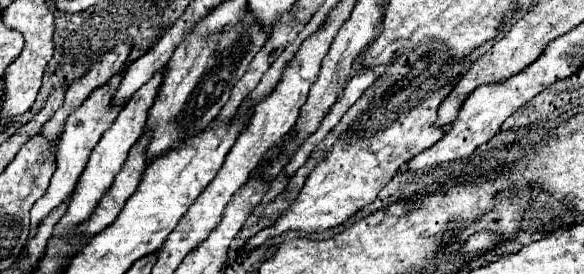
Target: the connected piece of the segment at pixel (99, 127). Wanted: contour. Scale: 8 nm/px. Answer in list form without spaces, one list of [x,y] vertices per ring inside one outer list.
[[[112,80],[112,84],[104,84],[104,88],[100,88],[98,92],[92,92],[92,96],[88,96],[88,100],[66,120],[66,130],[58,142],[58,152],[56,152],[56,170],[50,178],[50,186],[46,188],[44,196],[36,200],[36,204],[32,206],[30,212],[30,236],[36,236],[36,230],[40,226],[40,222],[56,208],[60,206],[72,192],[72,188],[76,186],[76,180],[80,178],[80,172],[84,170],[84,164],[88,162],[90,152],[94,150],[94,146],[98,144],[98,140],[102,138],[102,134],[112,126],[112,122],[116,120],[118,112],[110,112],[112,108],[108,108],[108,100],[112,100],[116,88],[118,88],[120,80]]]

